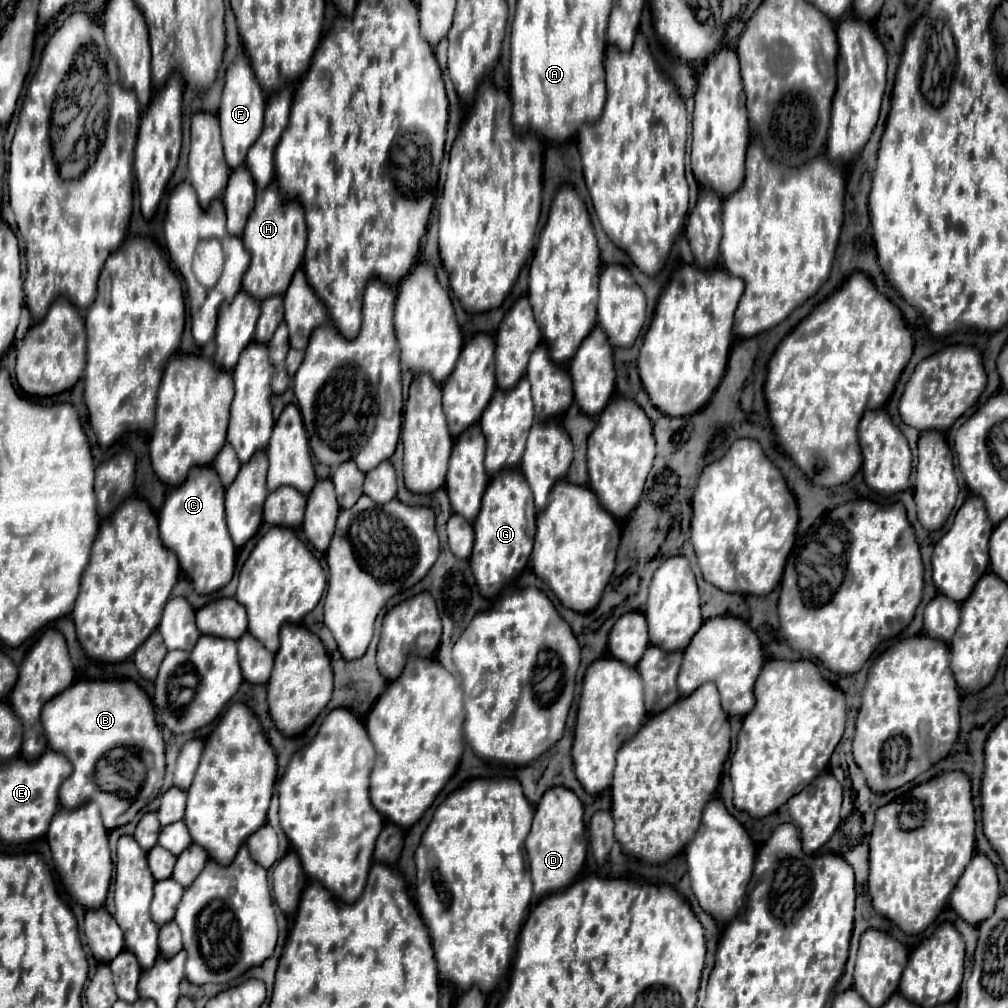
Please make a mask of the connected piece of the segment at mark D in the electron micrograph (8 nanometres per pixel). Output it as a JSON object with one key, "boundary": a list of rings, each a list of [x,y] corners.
{"boundary":[[[558,786],[558,788],[550,788],[542,796],[540,804],[536,806],[532,830],[526,838],[526,850],[532,866],[534,894],[538,898],[564,890],[578,878],[586,860],[588,840],[584,826],[584,808],[572,790]]]}

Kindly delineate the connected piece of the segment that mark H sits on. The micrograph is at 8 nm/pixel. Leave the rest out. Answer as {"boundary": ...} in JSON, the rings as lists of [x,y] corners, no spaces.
{"boundary":[[[274,182],[266,190],[258,192],[256,208],[248,218],[242,240],[246,250],[250,252],[250,266],[242,278],[242,290],[260,302],[274,294],[284,294],[304,256],[306,222],[302,206],[298,202],[284,202]]]}

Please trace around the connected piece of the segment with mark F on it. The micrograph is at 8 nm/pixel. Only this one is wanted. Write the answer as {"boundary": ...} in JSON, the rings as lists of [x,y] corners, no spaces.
{"boundary":[[[240,52],[236,62],[226,72],[224,94],[222,94],[220,112],[218,112],[218,120],[222,128],[222,142],[224,142],[224,152],[226,152],[226,164],[230,170],[236,170],[238,166],[244,164],[248,148],[256,142],[258,134],[262,132],[264,108],[266,108],[266,98],[262,94],[262,88],[258,86],[258,82],[254,82],[254,72],[250,70],[250,62],[246,54]]]}

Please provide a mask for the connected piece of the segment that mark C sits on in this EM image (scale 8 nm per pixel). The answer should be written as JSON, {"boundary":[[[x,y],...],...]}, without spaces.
{"boundary":[[[210,466],[194,468],[182,486],[168,490],[158,520],[162,544],[178,556],[182,572],[192,582],[196,594],[212,594],[232,580],[236,548],[226,526],[224,486]]]}

